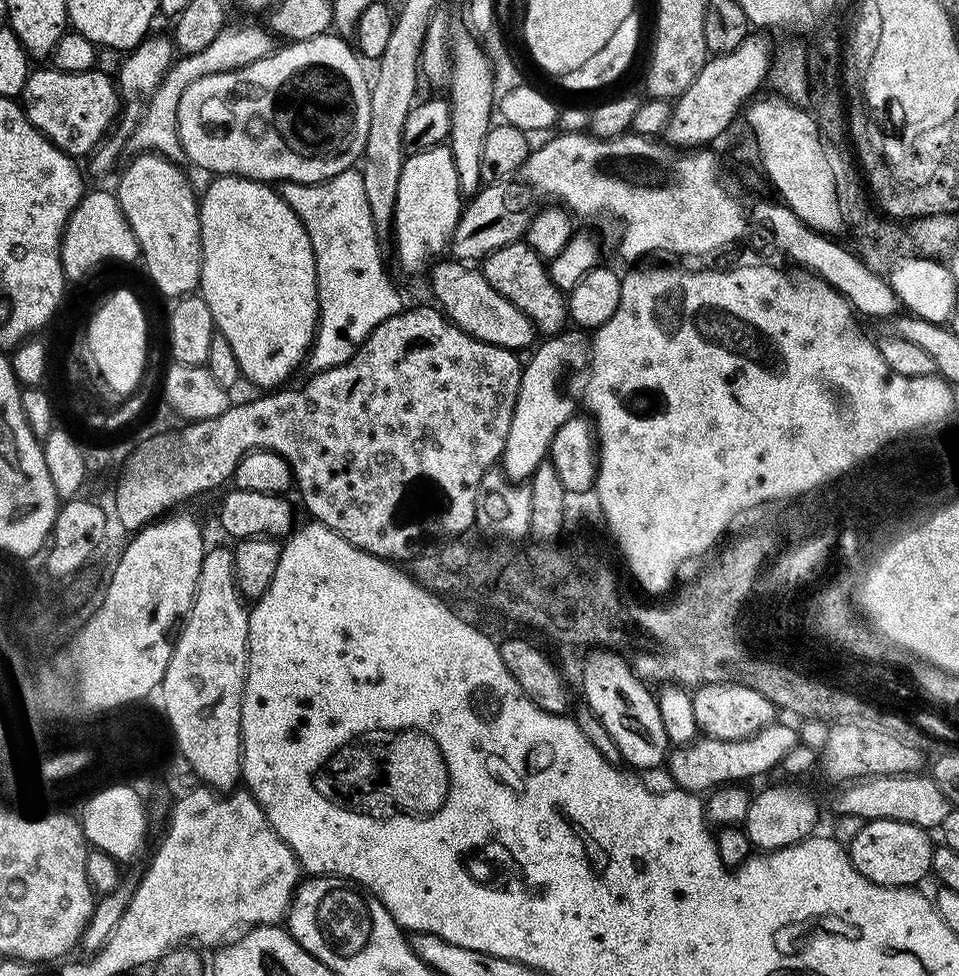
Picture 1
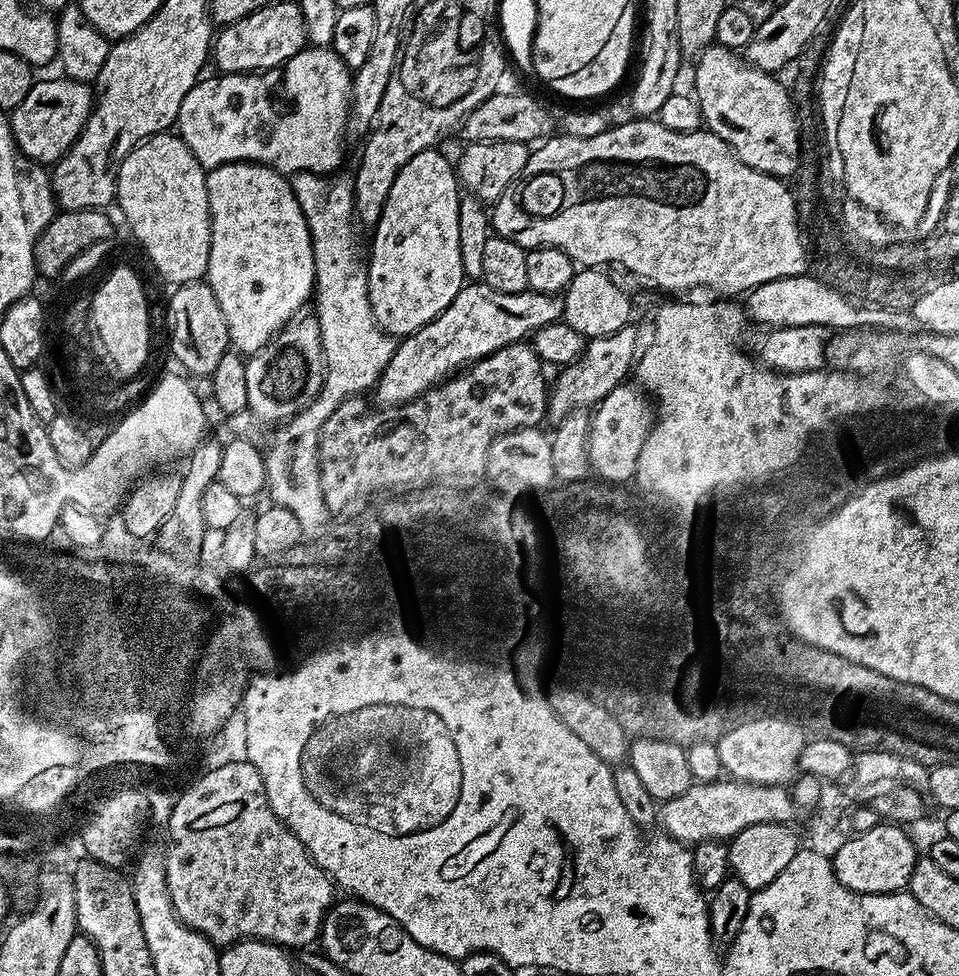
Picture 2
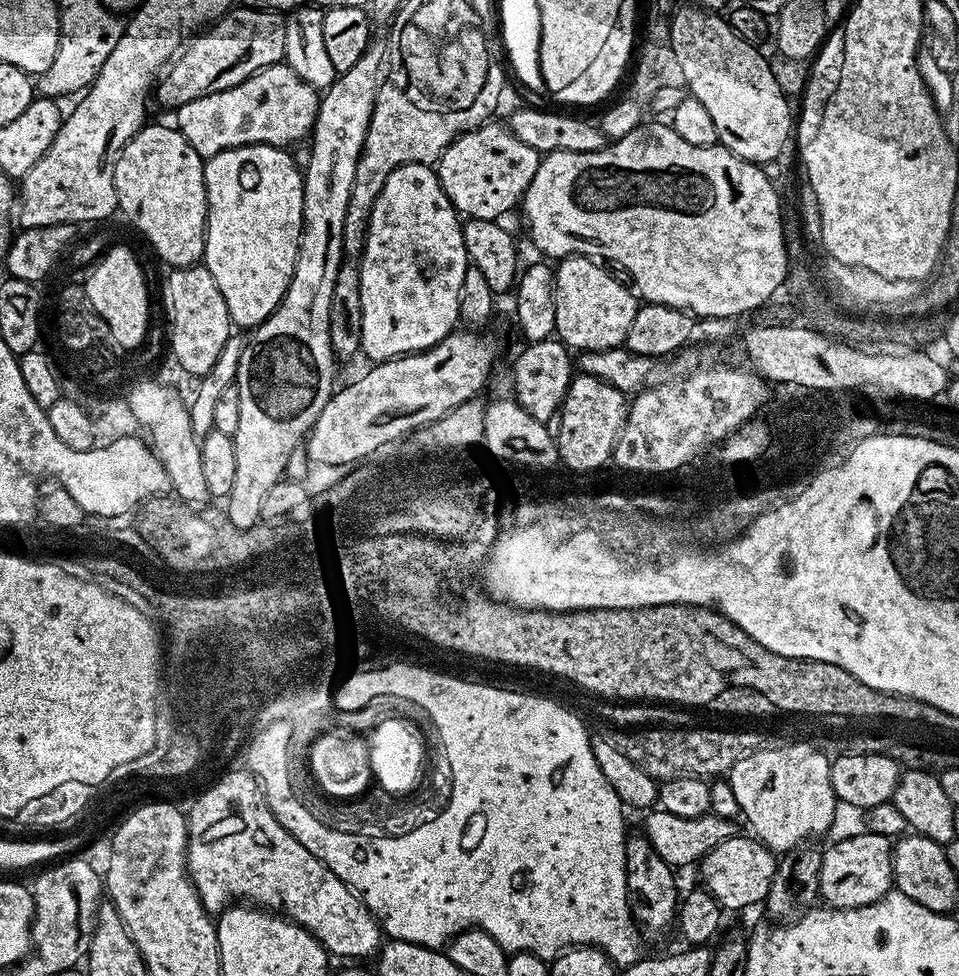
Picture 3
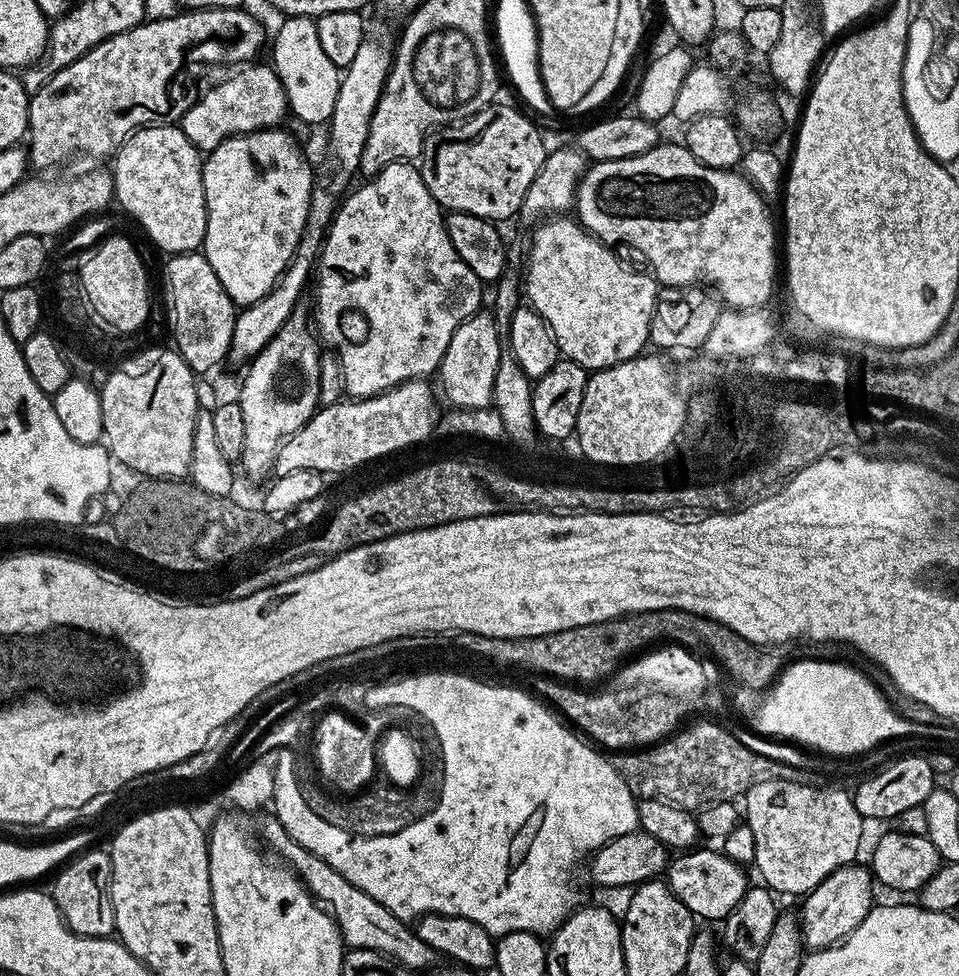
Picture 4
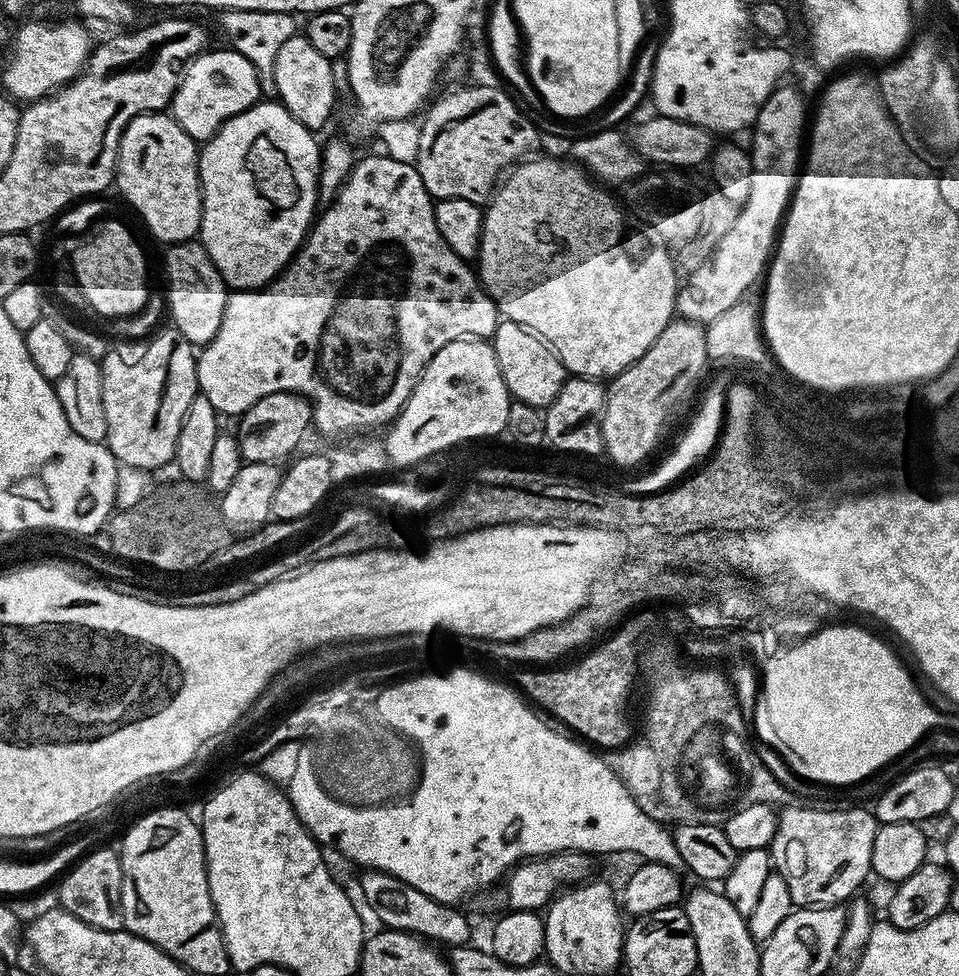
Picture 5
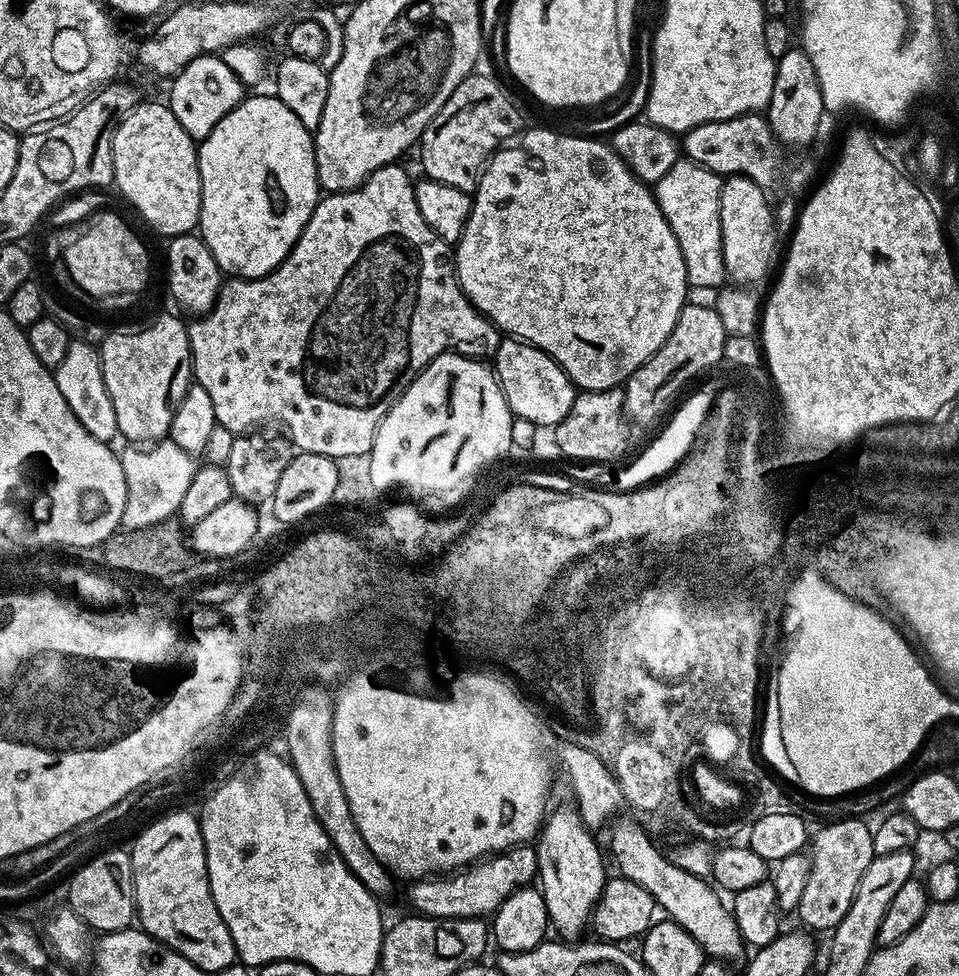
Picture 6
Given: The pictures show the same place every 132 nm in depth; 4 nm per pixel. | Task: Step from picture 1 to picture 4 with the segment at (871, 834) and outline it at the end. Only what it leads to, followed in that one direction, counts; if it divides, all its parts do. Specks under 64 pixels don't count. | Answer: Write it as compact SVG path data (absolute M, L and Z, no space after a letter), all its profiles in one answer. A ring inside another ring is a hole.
M853 862L834 870L834 874L830 874L813 892L803 897L804 916L802 914L799 921L803 943L812 950L839 944L860 925L862 918L866 918L866 914L874 906L872 888L874 889L874 877L865 865L864 868L860 865L860 862Z

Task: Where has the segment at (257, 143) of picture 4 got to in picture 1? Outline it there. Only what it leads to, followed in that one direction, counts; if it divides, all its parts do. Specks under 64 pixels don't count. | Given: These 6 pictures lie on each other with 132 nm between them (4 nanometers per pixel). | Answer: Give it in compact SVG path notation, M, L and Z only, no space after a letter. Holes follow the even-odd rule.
M217 175L216 180L199 197L200 205L200 245L202 246L202 266L200 267L199 295L204 297L206 306L210 306L210 314L215 331L230 342L230 350L234 350L234 358L238 358L240 375L245 381L253 380L260 390L277 389L284 379L299 366L305 363L306 357L313 345L317 332L317 320L319 319L319 298L316 293L316 263L314 262L314 250L310 246L310 238L294 210L280 197L275 187L259 180L247 180L245 176Z

